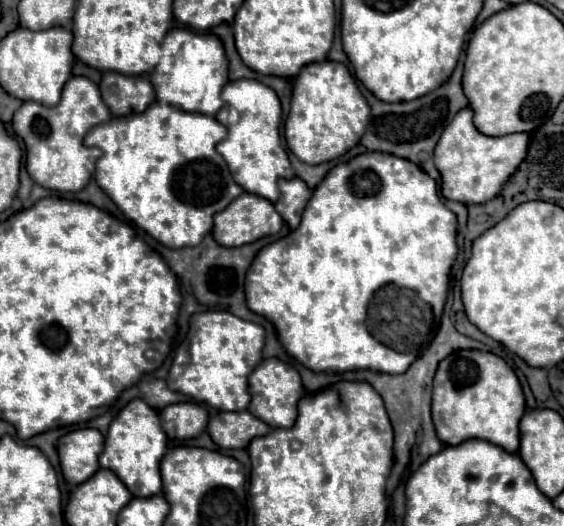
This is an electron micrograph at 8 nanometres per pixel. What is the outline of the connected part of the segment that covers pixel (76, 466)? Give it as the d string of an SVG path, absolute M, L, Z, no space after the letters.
M75 429L57 443L61 471L67 483L79 485L99 469L99 453L103 451L103 435L97 429Z

